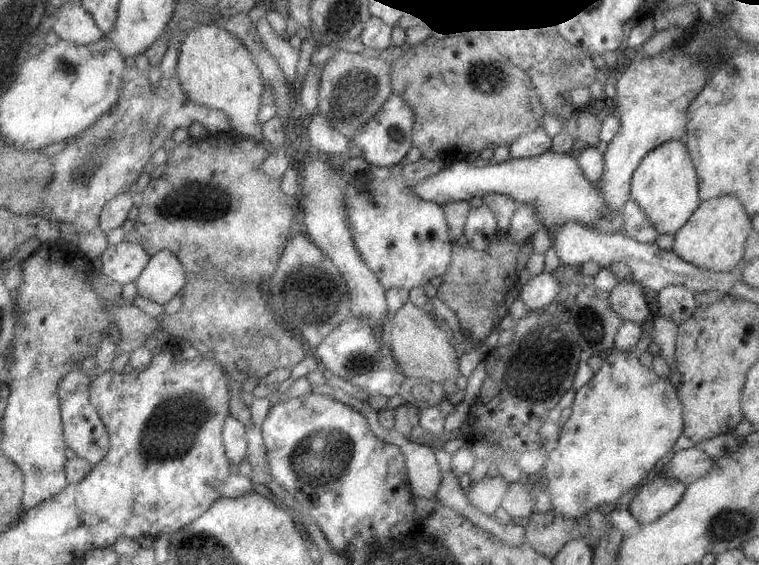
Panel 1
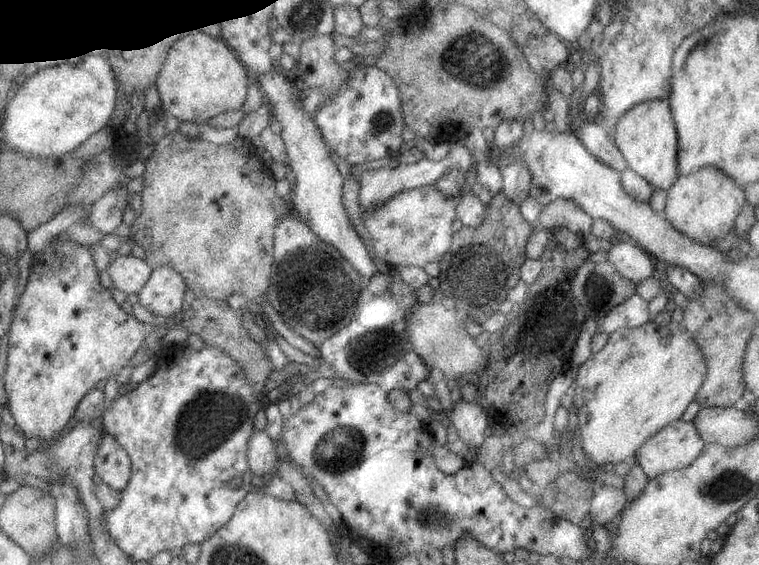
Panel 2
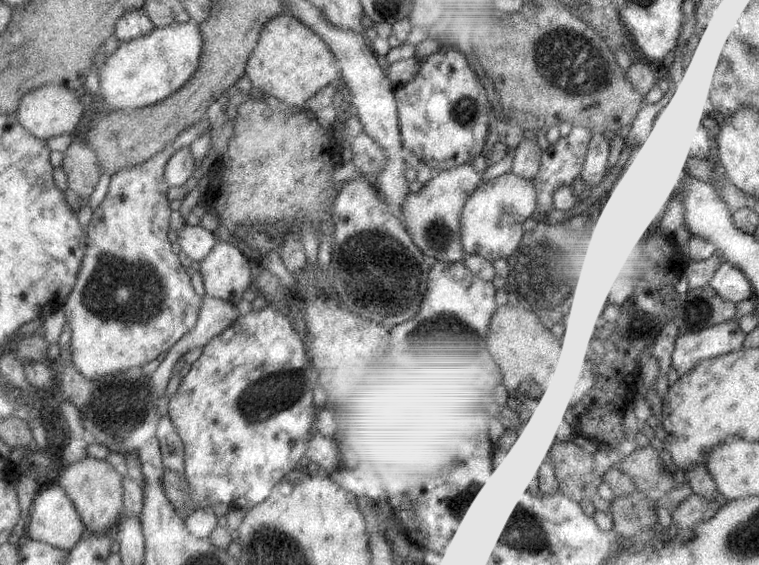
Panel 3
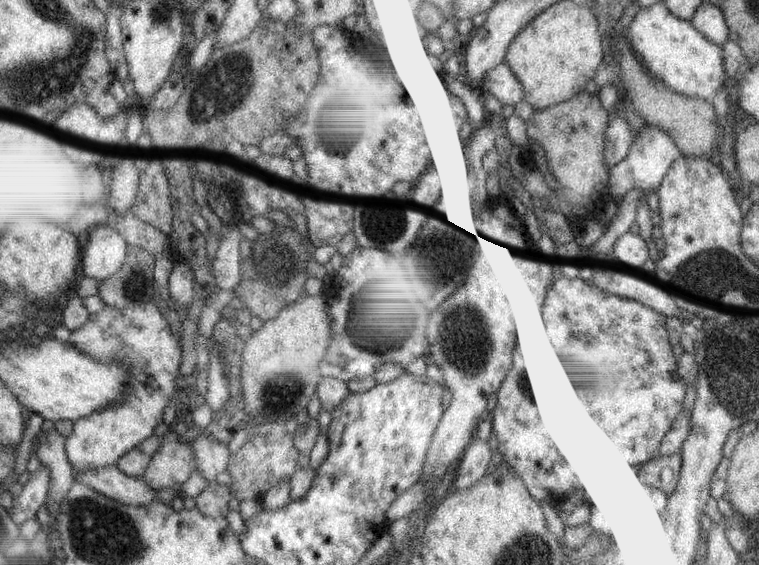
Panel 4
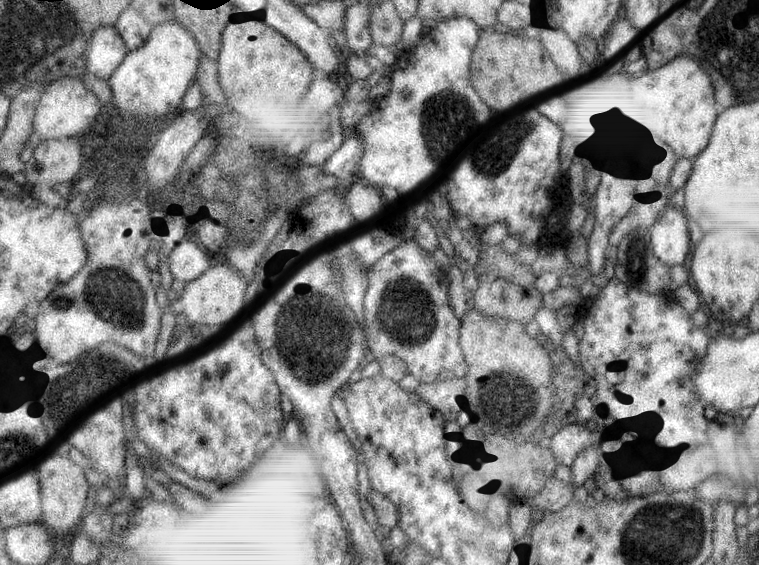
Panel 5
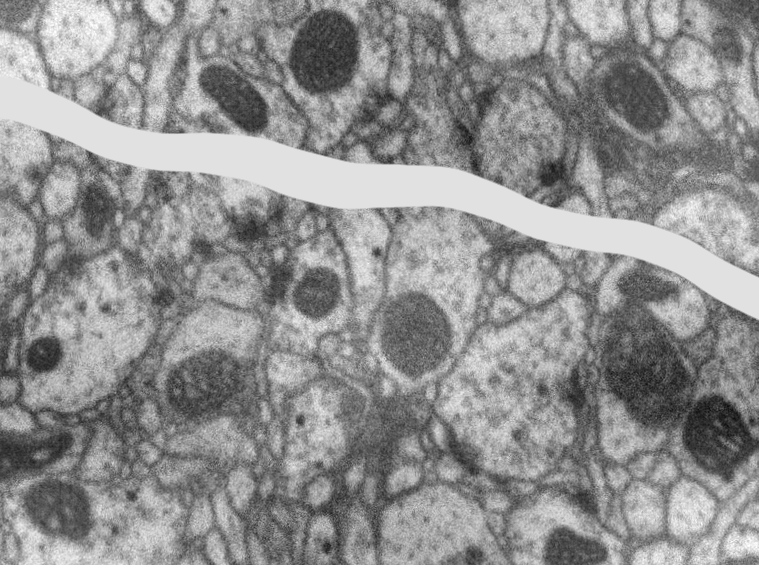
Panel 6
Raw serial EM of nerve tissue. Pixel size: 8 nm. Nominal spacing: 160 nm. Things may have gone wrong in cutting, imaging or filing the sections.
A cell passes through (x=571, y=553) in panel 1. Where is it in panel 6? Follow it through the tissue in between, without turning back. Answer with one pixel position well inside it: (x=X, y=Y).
(x=14, y=419)

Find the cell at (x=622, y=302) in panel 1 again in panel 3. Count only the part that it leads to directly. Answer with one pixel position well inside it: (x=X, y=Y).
(x=728, y=281)

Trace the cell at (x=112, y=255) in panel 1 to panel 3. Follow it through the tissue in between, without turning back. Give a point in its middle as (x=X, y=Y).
(x=198, y=242)

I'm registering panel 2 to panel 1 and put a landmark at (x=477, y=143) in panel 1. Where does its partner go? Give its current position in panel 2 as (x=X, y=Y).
(x=461, y=125)

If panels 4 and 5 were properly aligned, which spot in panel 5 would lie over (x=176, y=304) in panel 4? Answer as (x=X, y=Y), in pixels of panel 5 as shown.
(x=597, y=302)

